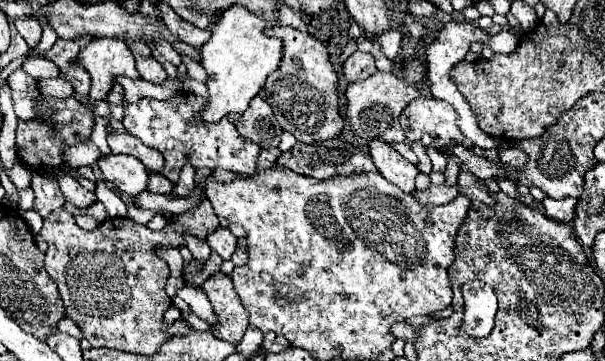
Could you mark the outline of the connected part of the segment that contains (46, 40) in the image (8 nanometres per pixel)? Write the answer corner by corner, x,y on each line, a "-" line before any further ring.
39,16
38,21
43,29
42,40
40,40
40,44
32,50
34,54
40,54
40,52
44,52
44,50
48,50
56,40
58,40
58,36
56,36
56,32
54,32
54,28
50,26
48,19
45,16

